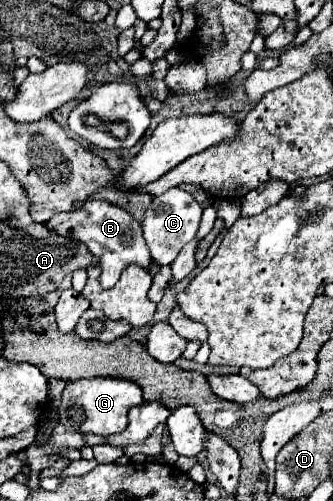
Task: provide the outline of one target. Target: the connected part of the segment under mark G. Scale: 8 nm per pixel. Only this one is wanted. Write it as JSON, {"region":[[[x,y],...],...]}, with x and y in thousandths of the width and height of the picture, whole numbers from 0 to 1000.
{"region":[[[282,752],[282,756],[240,756],[228,764],[204,764],[186,800],[174,812],[174,840],[198,852],[198,860],[234,864],[288,864],[288,868],[336,868],[366,864],[384,852],[384,820],[396,812],[432,808],[426,776],[384,756],[348,752]]]}

